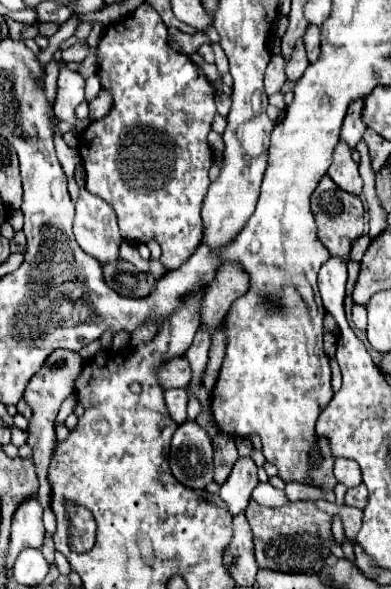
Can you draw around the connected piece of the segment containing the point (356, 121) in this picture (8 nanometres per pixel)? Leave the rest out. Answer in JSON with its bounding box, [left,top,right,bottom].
[340,98,366,148]

